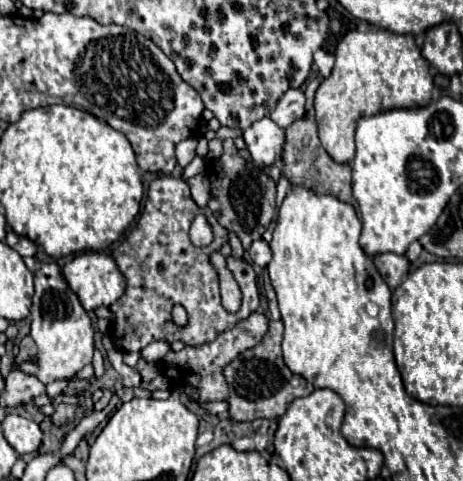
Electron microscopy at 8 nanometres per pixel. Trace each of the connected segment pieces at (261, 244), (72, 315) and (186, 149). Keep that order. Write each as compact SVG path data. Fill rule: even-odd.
M258 239L258 241L252 243L252 247L248 249L248 255L250 255L250 259L252 259L258 267L266 267L266 265L270 263L270 259L272 259L270 245L268 245L266 241L262 241L262 239Z
M36 257L24 259L28 269L34 273L34 295L32 295L32 339L38 345L38 379L46 385L52 383L56 379L72 379L84 365L88 365L92 361L92 353L94 353L94 327L92 327L92 319L88 315L88 311L80 305L80 299L76 297L76 293L72 293L72 289L68 289L68 283L64 281L64 273L60 269L58 263L42 263Z
M196 137L184 139L182 143L176 145L176 157L178 157L178 165L180 167L186 167L196 157L196 145L198 145Z

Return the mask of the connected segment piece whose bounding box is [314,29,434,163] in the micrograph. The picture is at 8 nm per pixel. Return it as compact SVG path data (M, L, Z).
M374 29L374 31L350 31L346 33L338 47L336 47L336 63L326 77L314 99L314 109L316 109L316 121L320 129L320 143L324 149L330 153L330 157L338 163L350 163L354 157L354 129L356 121L364 115L378 113L380 109L396 109L396 107L416 107L416 105L428 105L432 101L432 75L430 75L430 65L428 61L422 59L420 47L414 41L414 35L396 35L386 29Z

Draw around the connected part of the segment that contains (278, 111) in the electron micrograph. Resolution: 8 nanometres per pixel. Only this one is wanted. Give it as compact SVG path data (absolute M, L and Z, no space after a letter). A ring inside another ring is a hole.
M288 89L280 101L276 103L274 111L270 113L270 119L280 125L282 129L286 129L292 121L296 121L298 117L304 115L304 93L302 89Z

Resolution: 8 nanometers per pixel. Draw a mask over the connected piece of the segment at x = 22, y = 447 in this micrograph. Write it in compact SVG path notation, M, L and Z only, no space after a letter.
M6 415L2 421L2 433L6 441L20 453L34 453L42 443L42 429L36 421L20 415Z

